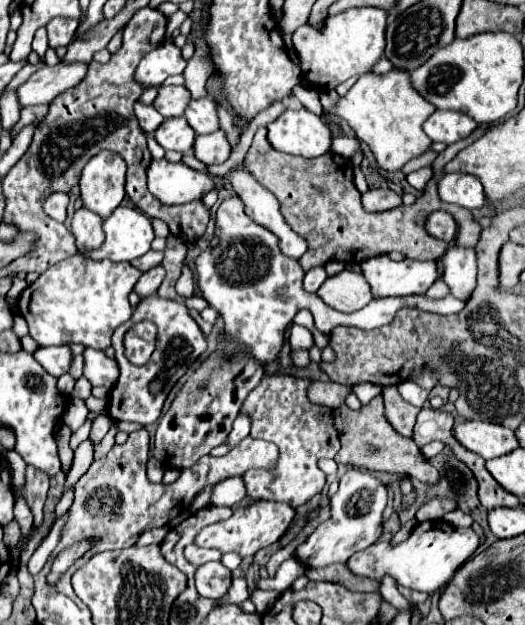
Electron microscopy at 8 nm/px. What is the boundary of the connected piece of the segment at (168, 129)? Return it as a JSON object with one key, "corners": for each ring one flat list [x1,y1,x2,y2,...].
{"corners":[[185,117,167,119,155,133,157,143,167,151,179,151,179,153,191,153,195,143,195,131,189,127]]}

